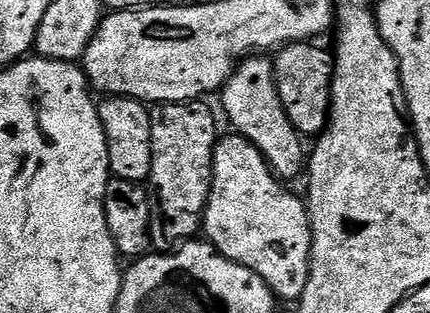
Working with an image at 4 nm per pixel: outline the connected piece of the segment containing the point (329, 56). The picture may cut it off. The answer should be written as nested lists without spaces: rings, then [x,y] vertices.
[[[319,43],[286,44],[274,56],[276,85],[282,98],[282,106],[290,122],[301,137],[319,137],[328,126],[328,108],[332,105],[332,66],[334,56],[331,51],[319,48]]]

